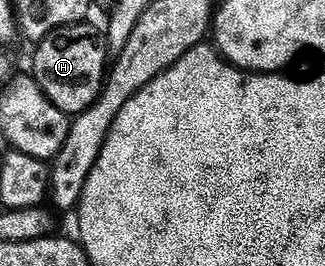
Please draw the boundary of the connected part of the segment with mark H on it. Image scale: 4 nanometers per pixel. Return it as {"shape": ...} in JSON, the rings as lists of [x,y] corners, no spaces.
{"shape":[[[89,23],[56,28],[54,32],[47,34],[47,38],[40,40],[36,45],[37,53],[33,56],[32,79],[46,98],[70,118],[86,112],[101,97],[107,80],[107,69],[111,64],[111,53],[102,29]]]}

